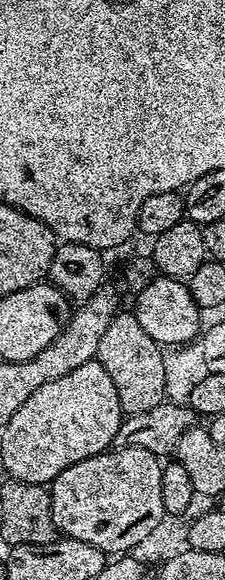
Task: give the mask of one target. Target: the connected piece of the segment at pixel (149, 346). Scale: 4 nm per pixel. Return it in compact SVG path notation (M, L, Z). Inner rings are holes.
M118 312L117 317L111 319L111 327L107 327L103 339L99 339L99 351L95 359L101 364L103 371L107 371L107 375L111 375L111 383L115 383L115 395L119 395L122 414L139 415L143 411L151 411L151 407L159 407L162 401L166 400L165 380L163 379L165 353L162 346L158 345L155 339L151 339L151 335L147 335L147 331L143 331L136 312L125 312Z

